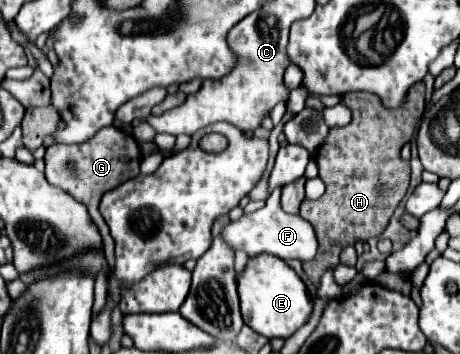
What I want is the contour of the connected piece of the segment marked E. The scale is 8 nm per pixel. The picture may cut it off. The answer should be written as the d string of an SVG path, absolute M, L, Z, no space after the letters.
M275 256L249 258L245 270L237 276L237 290L241 298L241 314L249 328L267 338L293 336L301 326L305 326L313 314L313 302L307 294L303 280L291 270L283 260Z

